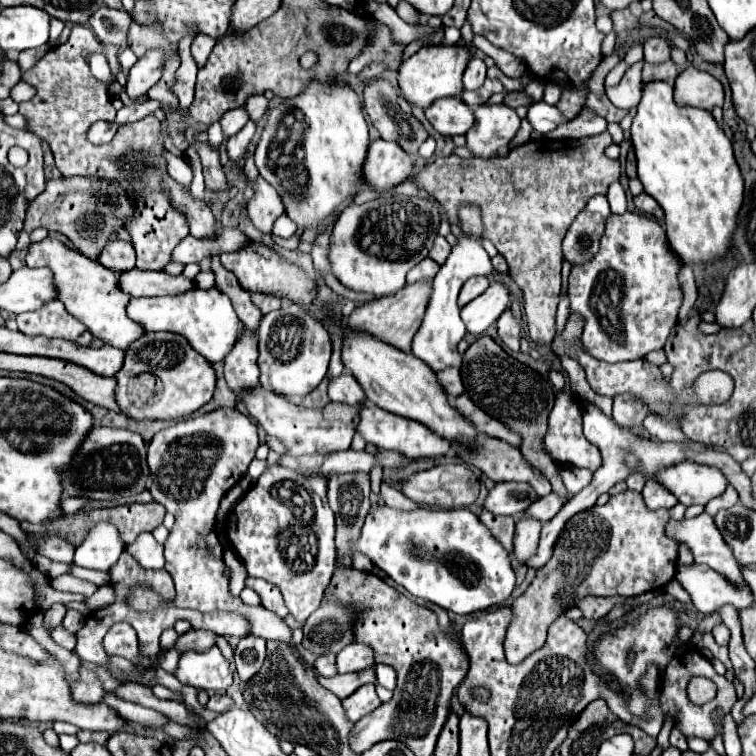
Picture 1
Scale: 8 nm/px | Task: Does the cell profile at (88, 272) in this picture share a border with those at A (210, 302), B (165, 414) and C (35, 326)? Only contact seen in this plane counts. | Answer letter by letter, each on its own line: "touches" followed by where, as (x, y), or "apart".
A: touches (133, 318)
B: touches (134, 341)
C: touches (72, 314)

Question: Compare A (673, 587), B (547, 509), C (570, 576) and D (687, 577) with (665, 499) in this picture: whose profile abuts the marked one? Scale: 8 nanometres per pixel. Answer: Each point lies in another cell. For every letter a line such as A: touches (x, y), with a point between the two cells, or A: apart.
A: apart
B: apart
C: touches (649, 508)
D: apart

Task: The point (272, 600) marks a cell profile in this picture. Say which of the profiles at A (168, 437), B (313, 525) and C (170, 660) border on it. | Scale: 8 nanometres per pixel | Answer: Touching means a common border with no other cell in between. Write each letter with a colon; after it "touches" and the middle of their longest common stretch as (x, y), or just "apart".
A: touches (273, 611)
B: touches (277, 587)
C: apart

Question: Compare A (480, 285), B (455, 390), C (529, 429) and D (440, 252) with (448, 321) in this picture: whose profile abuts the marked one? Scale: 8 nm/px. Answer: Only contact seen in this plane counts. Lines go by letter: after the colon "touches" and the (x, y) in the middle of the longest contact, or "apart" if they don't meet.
A: touches (464, 283)
B: touches (447, 368)
C: touches (463, 362)
D: touches (447, 258)

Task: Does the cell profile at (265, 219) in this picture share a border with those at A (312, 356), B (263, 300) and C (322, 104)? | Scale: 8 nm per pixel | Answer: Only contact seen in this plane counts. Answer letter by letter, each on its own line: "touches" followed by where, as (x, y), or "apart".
A: apart
B: apart
C: touches (276, 191)

